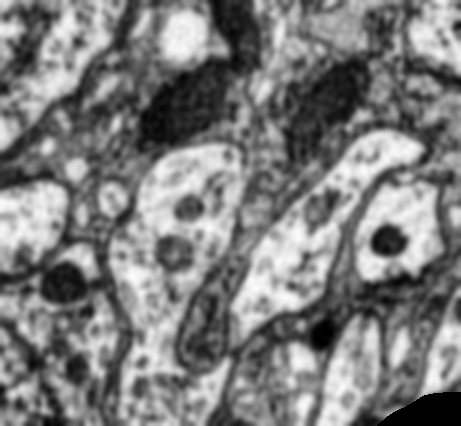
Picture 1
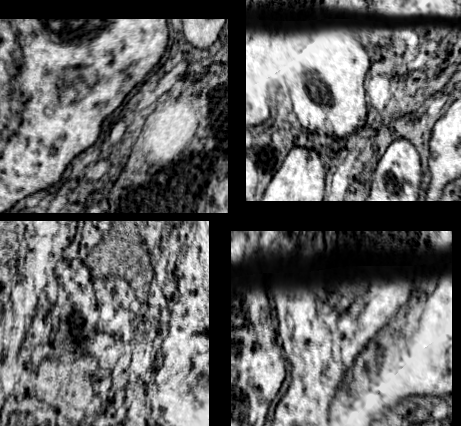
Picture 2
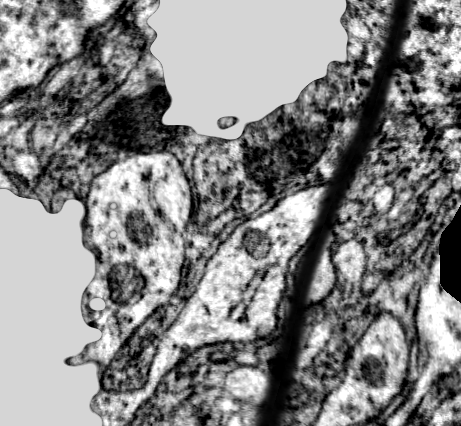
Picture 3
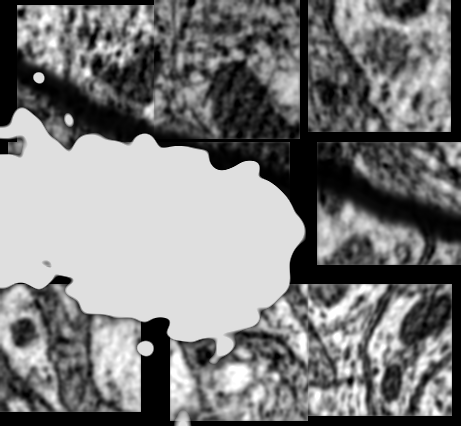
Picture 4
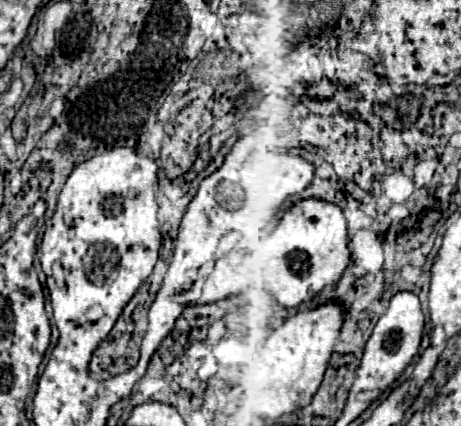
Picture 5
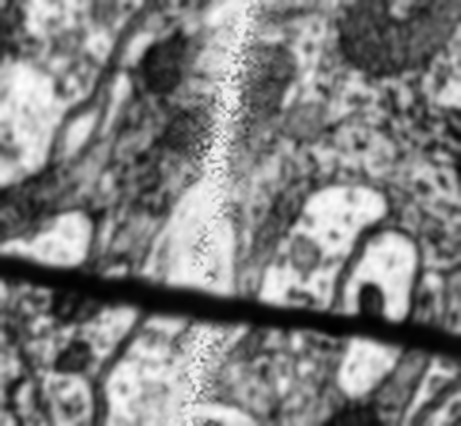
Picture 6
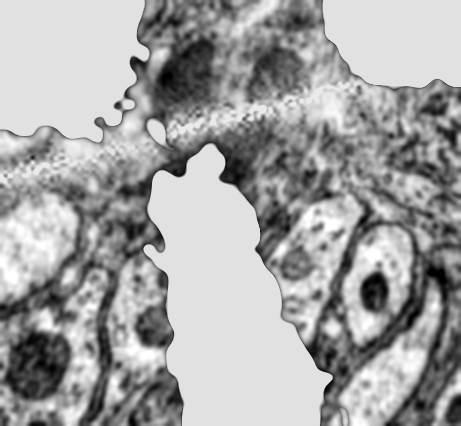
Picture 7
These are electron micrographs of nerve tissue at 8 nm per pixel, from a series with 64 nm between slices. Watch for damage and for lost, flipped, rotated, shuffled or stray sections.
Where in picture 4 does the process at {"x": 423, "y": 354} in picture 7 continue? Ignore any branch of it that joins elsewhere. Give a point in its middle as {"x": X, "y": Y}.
{"x": 124, "y": 370}

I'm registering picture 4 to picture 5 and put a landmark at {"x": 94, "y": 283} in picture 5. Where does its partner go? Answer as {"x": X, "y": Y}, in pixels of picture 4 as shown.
{"x": 337, "y": 301}

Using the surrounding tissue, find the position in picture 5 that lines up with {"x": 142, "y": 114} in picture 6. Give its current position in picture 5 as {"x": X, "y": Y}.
{"x": 48, "y": 88}

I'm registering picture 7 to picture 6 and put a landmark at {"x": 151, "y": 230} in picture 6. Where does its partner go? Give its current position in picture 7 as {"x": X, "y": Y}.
{"x": 127, "y": 253}

